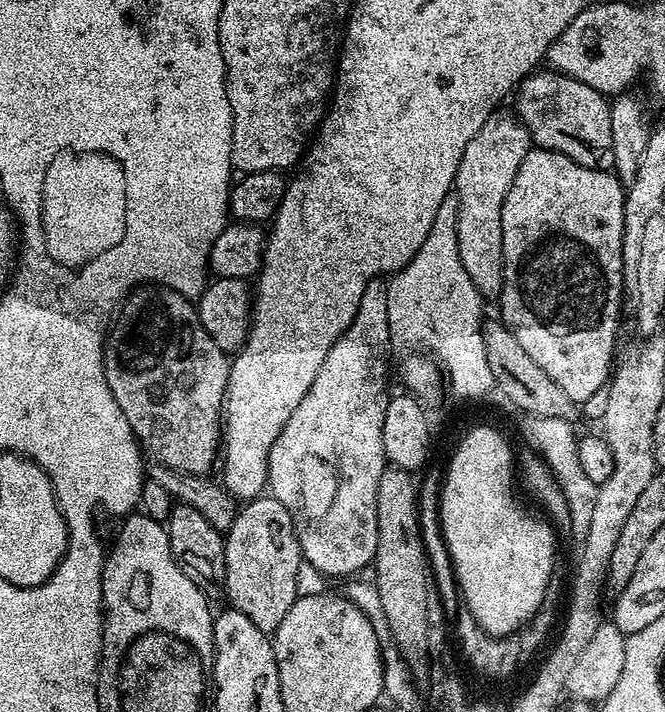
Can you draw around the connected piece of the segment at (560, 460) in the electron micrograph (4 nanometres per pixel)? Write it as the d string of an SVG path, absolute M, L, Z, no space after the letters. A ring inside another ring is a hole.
M525 415L522 420L524 421L520 424L521 438L529 444L527 447L547 464L566 496L566 503L570 508L571 539L583 542L590 530L594 505L598 499L598 486L590 482L590 477L582 470L582 462L578 459L578 432L572 429L573 421L532 415Z

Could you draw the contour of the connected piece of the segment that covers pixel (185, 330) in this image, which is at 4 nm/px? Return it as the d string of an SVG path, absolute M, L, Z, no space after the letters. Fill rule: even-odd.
M141 286L123 301L104 342L106 386L126 414L141 449L157 464L178 472L208 474L222 452L222 409L228 385L229 357L206 334L197 305L163 286Z

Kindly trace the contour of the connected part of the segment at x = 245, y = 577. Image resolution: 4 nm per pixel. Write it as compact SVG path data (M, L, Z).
M271 494L247 501L226 529L224 557L226 574L222 588L228 591L227 603L246 614L258 630L273 634L298 597L296 583L300 580L300 564L302 568L300 543L286 506Z

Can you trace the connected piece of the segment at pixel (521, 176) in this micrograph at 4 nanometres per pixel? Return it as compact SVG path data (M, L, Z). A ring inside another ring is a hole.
M533 147L532 151L522 158L522 166L518 166L518 174L514 174L514 182L506 194L506 202L502 202L502 250L504 251L504 285L500 287L498 303L500 303L499 319L518 338L519 345L566 390L571 400L583 402L596 391L609 383L610 373L614 368L612 351L616 348L616 327L622 317L624 302L624 271L622 270L622 238L624 237L624 193L625 185L616 179L611 171L603 172L586 166L578 166L565 154L552 152L549 149Z

